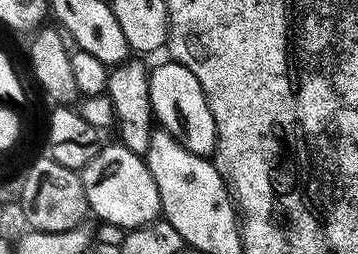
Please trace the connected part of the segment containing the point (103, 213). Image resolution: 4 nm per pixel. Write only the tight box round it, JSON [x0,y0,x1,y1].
[80,142,161,229]

